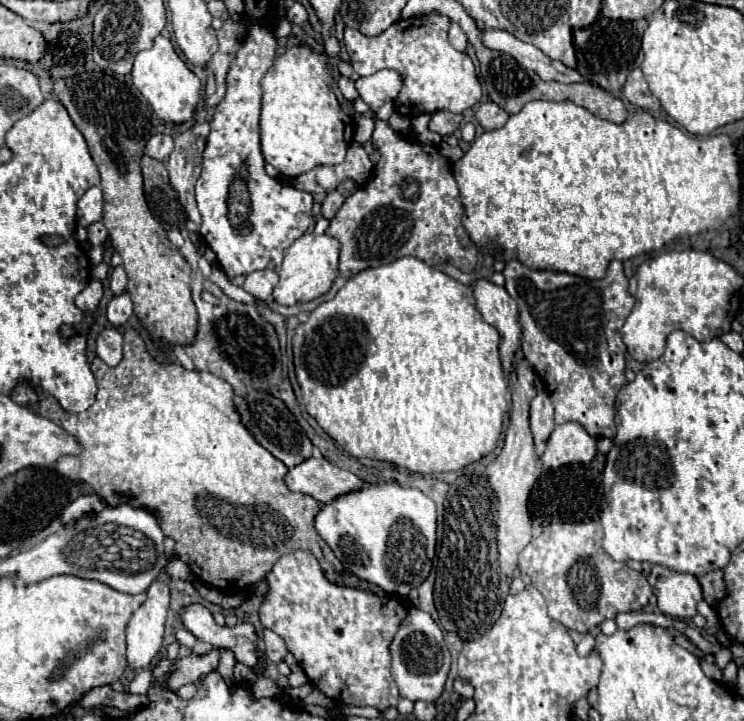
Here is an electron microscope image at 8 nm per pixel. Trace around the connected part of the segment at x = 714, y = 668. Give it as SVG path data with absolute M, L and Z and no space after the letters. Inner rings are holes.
M700 659L700 664L701 664L703 671L709 678L719 683L723 681L722 670L719 669L719 667L716 664L708 663L703 659Z

